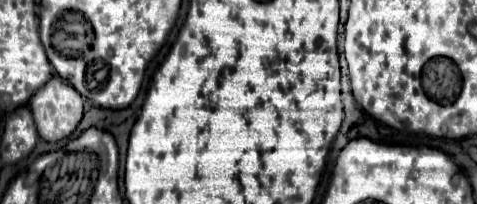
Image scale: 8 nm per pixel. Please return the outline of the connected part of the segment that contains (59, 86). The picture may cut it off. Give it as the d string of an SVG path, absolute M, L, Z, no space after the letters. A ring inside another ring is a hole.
M59 75L51 77L29 103L39 137L49 143L69 137L83 117L83 105L83 97L79 97L71 85L67 85Z

